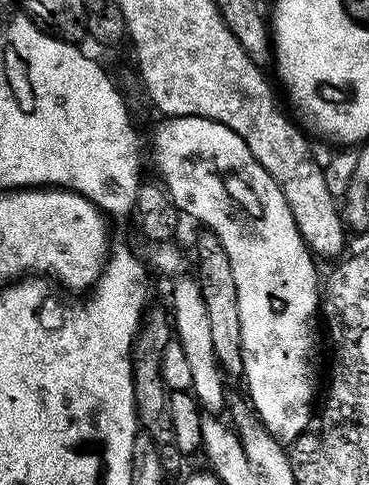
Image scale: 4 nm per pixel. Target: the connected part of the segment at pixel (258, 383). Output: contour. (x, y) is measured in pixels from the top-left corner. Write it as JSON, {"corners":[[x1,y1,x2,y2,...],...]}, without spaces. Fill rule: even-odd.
{"corners":[[187,116,186,118,165,118,161,120,161,123,157,126,157,131,153,134,153,158,157,161,158,172,165,177,163,182,173,201,177,204,197,202,197,218,201,222,200,225,219,236,220,243,223,244,224,251,231,263,231,272,234,273,235,288,238,293,241,355,244,362,243,382,247,384,249,392,247,396,250,405,274,438,287,444,292,443,301,434,306,433,310,427,308,424,311,420,311,410,315,396,315,384,312,376,317,354,317,328,313,316,316,310,318,313,321,304,321,282,319,278,317,280,314,255,302,239,291,210,287,207,286,197,283,196,279,184,275,184,275,180,271,180,267,168,263,168,263,164,259,164,259,160,255,160,255,156,251,156,251,148,247,148,243,136,231,132,231,128,227,128,227,124,219,124,210,118]]}

